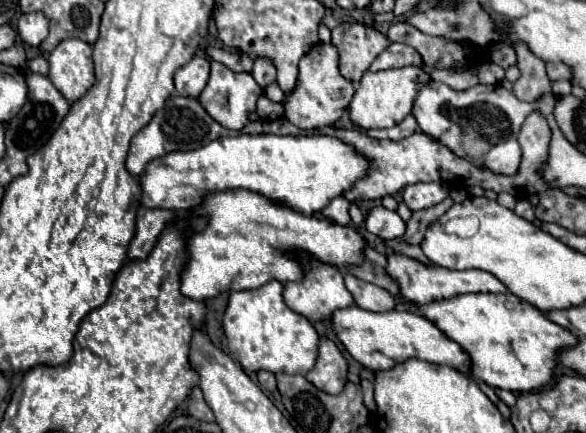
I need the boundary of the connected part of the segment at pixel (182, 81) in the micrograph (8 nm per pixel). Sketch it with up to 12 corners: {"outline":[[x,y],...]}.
{"outline":[[195,55],[177,69],[177,95],[199,97],[209,79],[209,59]]}

